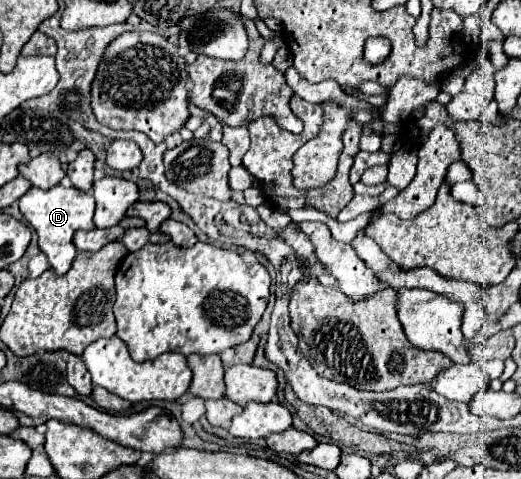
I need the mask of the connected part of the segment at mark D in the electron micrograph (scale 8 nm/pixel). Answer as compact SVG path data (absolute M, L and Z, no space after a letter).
M61 184L49 188L49 190L37 190L31 188L21 200L19 210L23 218L35 228L39 236L39 248L47 256L49 266L55 270L55 274L65 274L71 268L71 262L77 254L73 246L73 234L77 230L93 230L93 212L95 212L95 200L89 192L81 192L77 188L63 188Z

